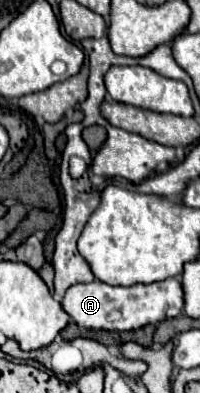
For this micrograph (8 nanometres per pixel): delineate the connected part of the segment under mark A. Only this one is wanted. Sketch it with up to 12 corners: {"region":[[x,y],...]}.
{"region":[[177,277],[131,287],[71,285],[79,327],[131,331],[177,317]]}

